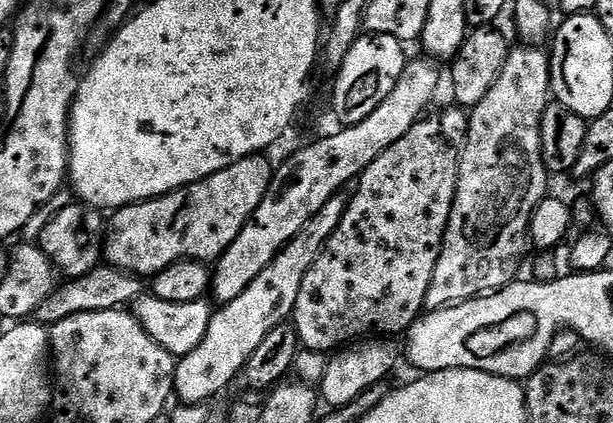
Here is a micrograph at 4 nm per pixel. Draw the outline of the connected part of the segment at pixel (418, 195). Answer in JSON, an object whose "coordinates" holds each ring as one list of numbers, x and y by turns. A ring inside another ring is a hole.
{"coordinates":[[453,109,419,118,392,148,376,156,357,179,358,191,354,199,351,197,347,201,336,232,332,232,300,284,292,324,297,327,298,341,305,349,334,352,347,344,375,336,405,335,423,313,428,284,432,284,436,260,440,260,442,241,458,191,458,160,470,127,467,111]]}

